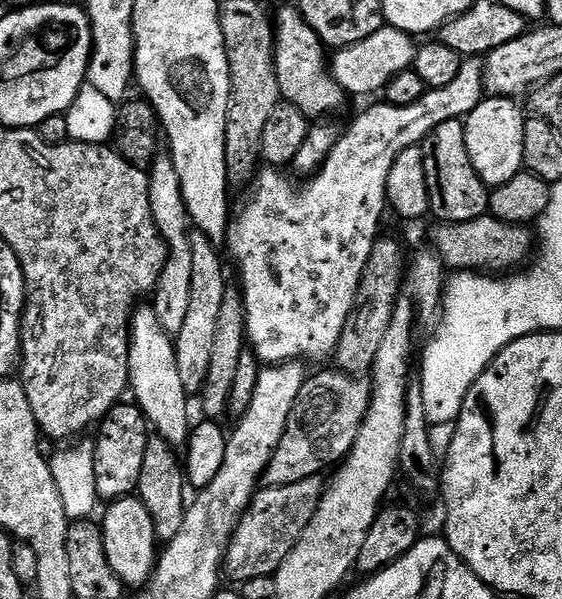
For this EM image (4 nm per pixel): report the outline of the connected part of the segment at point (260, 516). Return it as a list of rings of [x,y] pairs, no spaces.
[[[321,476],[300,479],[300,483],[288,483],[284,487],[259,488],[250,507],[238,521],[230,546],[226,549],[224,573],[235,583],[273,577],[280,563],[288,559],[288,551],[300,543],[300,535],[304,535],[304,527],[312,523],[312,515],[316,515],[316,507],[320,507],[320,499],[325,493],[327,482]]]

